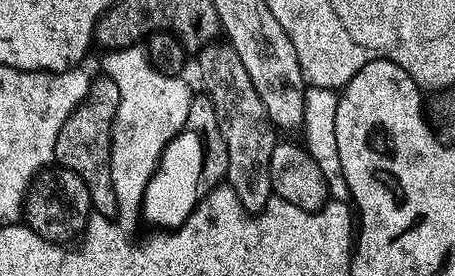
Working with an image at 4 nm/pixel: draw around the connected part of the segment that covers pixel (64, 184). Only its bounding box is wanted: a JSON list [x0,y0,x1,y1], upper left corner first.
[22,168,92,244]

